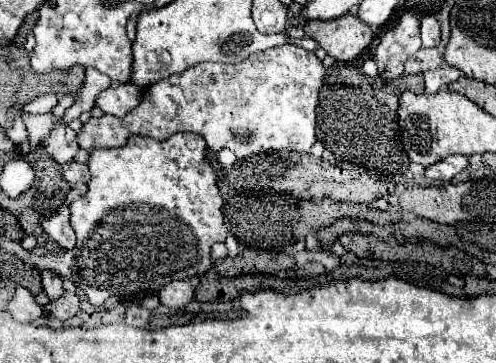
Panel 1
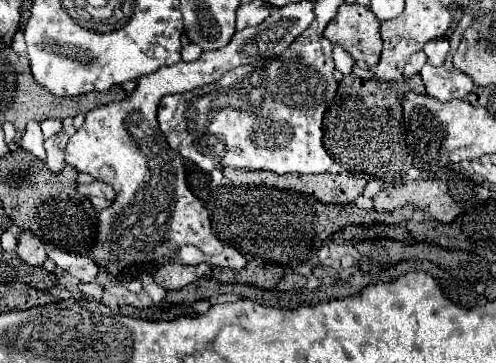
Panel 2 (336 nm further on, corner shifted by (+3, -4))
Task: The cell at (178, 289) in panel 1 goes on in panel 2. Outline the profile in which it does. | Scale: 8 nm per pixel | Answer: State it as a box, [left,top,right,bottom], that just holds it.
[155,262,211,290]

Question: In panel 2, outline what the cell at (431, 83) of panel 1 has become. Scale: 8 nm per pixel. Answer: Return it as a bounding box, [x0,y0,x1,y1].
[421,64,475,102]

